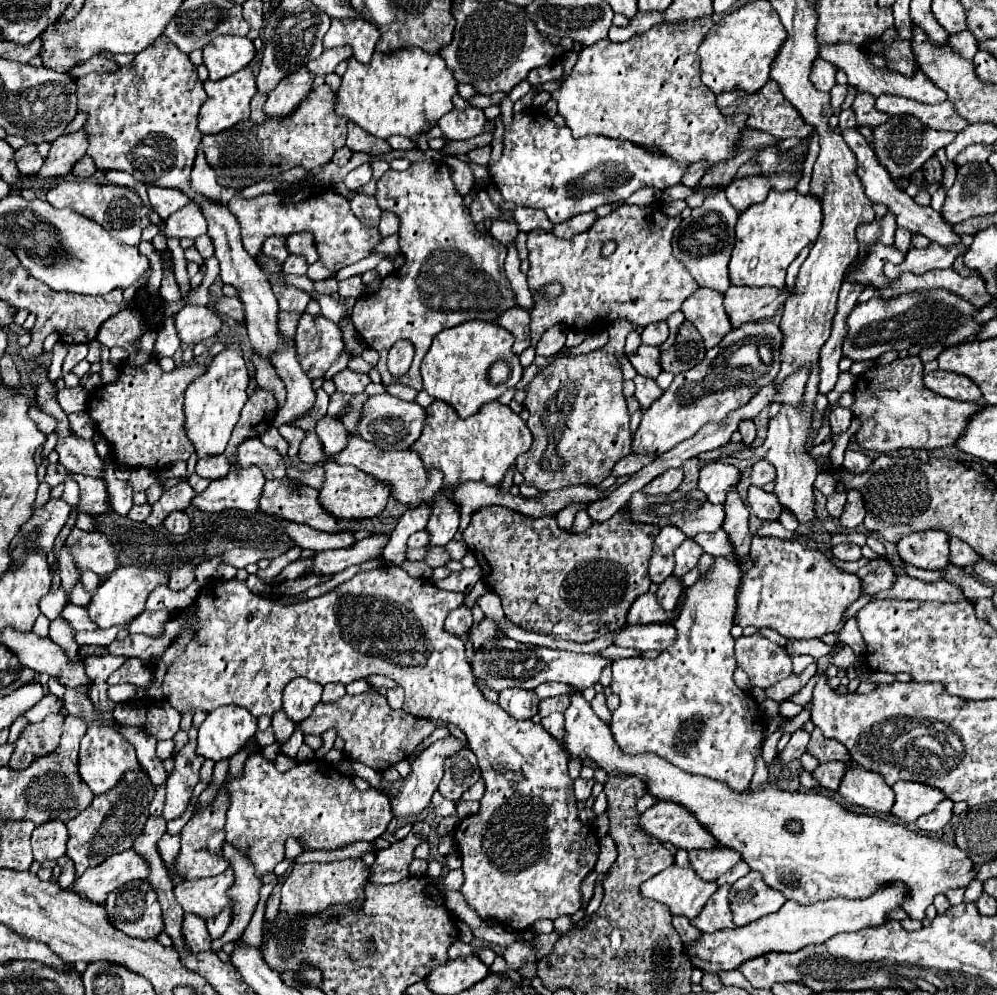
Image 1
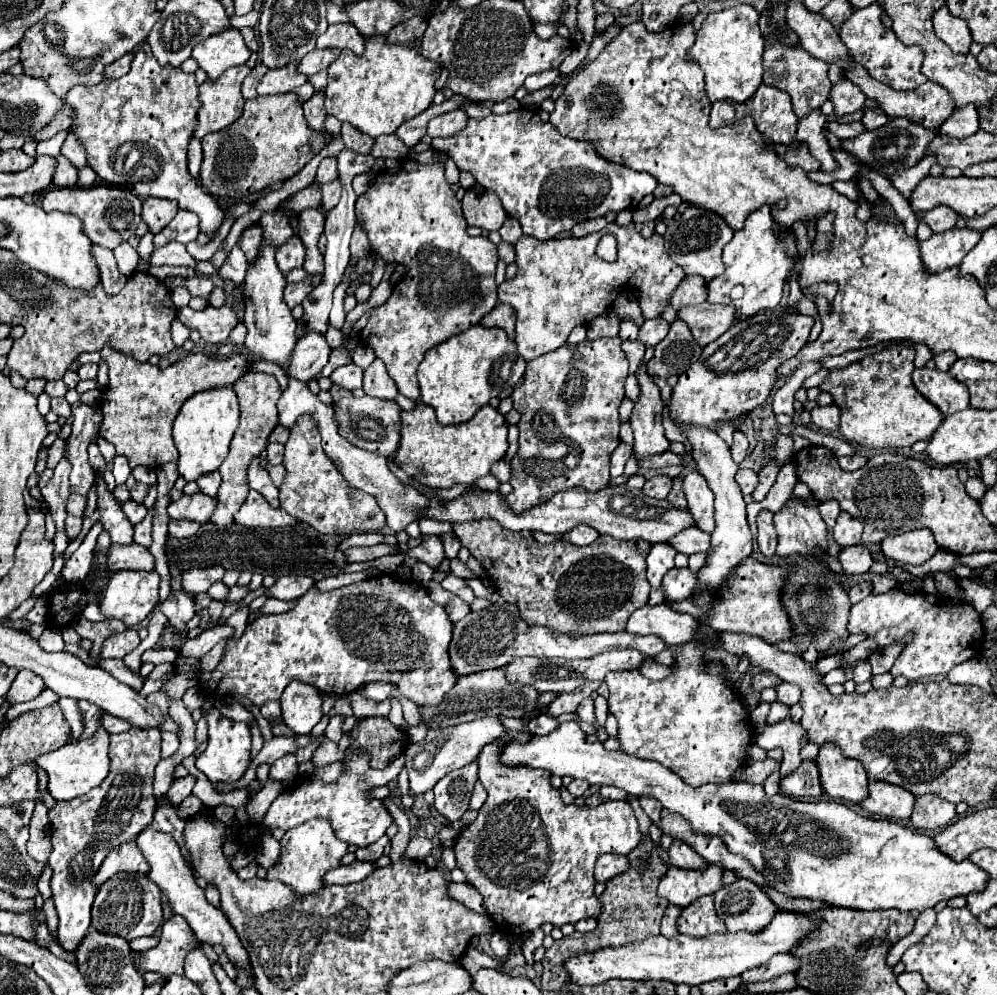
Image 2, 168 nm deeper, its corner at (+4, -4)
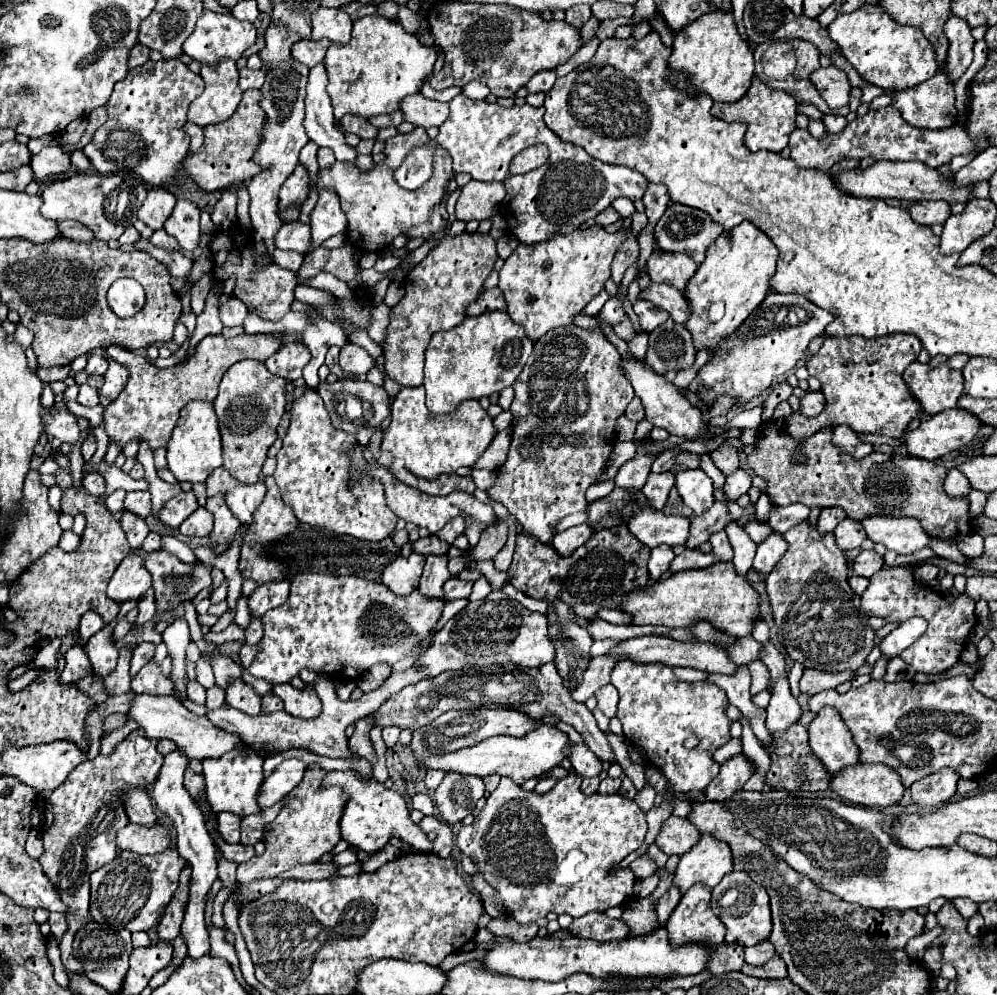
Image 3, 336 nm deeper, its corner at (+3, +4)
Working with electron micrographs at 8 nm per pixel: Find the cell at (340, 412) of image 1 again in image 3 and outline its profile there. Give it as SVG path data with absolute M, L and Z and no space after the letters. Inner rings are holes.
M332 346L331 349L329 349L329 353L327 353L327 359L325 359L325 365L329 367L329 371L331 373L335 373L339 379L345 379L347 375L343 373L343 369L337 365L338 358L339 358L340 348L337 346Z

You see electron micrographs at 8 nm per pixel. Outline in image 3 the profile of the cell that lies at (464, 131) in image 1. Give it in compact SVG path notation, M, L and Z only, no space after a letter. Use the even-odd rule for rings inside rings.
M411 95L403 99L401 107L405 121L413 123L415 127L441 127L443 119L449 117L449 103L441 101L431 101L423 95Z

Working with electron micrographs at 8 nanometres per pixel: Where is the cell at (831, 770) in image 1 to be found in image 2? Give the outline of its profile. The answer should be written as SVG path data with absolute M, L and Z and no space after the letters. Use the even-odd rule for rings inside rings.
M804 759L794 773L780 777L780 791L788 797L820 797L824 791L814 761Z

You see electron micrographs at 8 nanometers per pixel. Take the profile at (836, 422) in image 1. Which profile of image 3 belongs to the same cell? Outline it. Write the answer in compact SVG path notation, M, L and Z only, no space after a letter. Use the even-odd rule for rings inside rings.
M807 393L801 399L801 413L807 417L817 417L825 409L825 395L823 393Z

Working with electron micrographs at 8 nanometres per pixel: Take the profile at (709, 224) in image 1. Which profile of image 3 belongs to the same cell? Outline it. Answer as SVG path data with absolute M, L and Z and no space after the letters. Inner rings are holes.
M671 203L667 207L667 211L663 213L663 217L655 225L655 239L657 239L657 245L663 251L667 251L667 253L685 253L695 263L703 263L705 261L709 245L713 245L715 239L721 233L723 233L723 225L715 223L711 219L711 215L707 215L705 211L687 207L687 205L679 205L679 203Z

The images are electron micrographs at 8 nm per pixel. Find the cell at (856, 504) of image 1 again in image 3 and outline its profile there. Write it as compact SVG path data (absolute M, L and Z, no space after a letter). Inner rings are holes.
M845 517L837 527L835 527L835 539L837 539L837 545L841 549L853 549L853 547L859 547L863 541L865 541L865 529L859 521L855 519L849 519Z

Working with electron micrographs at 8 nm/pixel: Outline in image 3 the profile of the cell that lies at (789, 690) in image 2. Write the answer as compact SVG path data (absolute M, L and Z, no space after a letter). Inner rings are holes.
M805 669L803 677L799 681L799 689L801 689L801 693L815 695L825 689L835 689L839 683L851 681L851 679L853 679L851 671L829 672L819 669Z

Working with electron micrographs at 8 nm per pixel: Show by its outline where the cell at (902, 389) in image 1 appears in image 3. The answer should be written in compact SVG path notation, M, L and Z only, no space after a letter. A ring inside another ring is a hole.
M887 335L887 339L855 337L825 337L819 355L807 361L809 375L823 383L827 407L819 417L799 419L789 415L785 421L787 433L803 441L829 425L847 425L855 433L873 433L901 439L913 419L923 419L921 403L903 383L903 371L911 361L917 361L921 343L915 335Z

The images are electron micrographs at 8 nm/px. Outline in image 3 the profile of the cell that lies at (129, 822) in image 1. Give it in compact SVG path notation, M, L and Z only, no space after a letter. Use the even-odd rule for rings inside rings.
M135 729L109 757L97 755L95 759L75 767L63 787L53 791L45 801L45 821L41 833L45 853L39 861L67 907L65 919L69 929L59 943L65 971L83 973L81 963L73 957L73 937L89 921L89 877L93 871L117 857L115 833L129 823L123 801L127 793L125 789L147 787L147 783L153 783L159 773L159 763L163 763L163 755L157 751L157 741L147 739L141 729Z

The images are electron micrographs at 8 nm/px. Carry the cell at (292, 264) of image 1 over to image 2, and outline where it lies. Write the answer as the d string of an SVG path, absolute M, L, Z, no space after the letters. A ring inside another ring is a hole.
M292 237L288 239L282 247L278 247L276 251L276 263L278 263L278 269L282 273L288 273L290 269L294 267L302 267L304 263L304 257L306 257L306 247L304 243L300 241L300 237Z

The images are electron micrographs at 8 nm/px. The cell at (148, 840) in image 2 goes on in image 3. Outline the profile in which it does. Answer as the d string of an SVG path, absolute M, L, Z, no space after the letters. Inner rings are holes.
M139 789L129 791L125 801L127 801L127 817L131 823L143 827L155 827L159 823L159 817L155 813L155 807L147 791L139 791Z

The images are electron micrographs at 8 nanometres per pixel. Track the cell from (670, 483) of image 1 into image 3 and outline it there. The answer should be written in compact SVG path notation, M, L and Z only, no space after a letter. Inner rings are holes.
M665 471L665 473L651 473L647 483L643 485L643 495L655 509L663 509L669 489L675 485L675 473Z

